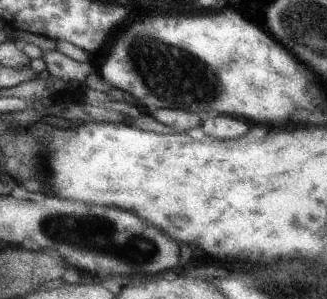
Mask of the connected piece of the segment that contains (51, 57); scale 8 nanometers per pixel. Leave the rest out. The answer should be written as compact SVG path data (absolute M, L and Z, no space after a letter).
M44 51L42 59L49 76L54 79L62 79L64 83L78 83L82 86L88 77L88 73L97 73L94 62L78 62L57 51Z

